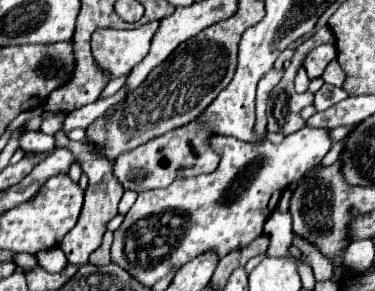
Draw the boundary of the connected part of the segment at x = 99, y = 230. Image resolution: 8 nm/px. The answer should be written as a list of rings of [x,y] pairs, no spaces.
[[[57,131],[55,133],[55,147],[57,149],[67,147],[79,159],[83,173],[89,177],[89,185],[85,189],[85,203],[83,203],[83,211],[79,215],[79,221],[67,233],[65,241],[61,241],[61,245],[59,245],[65,251],[69,263],[83,265],[83,263],[87,263],[87,257],[101,245],[101,237],[105,233],[105,221],[109,221],[109,217],[113,217],[117,213],[117,205],[119,205],[119,199],[123,195],[123,185],[113,175],[113,161],[109,157],[105,157],[103,153],[97,153],[93,141],[89,141],[89,139],[71,141],[63,131]]]

